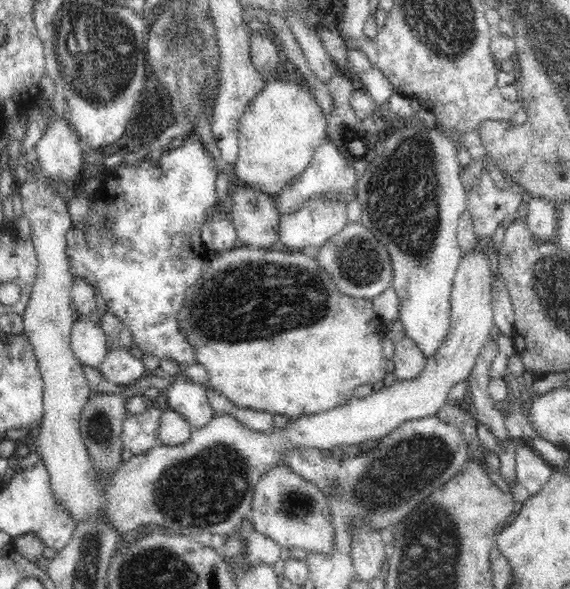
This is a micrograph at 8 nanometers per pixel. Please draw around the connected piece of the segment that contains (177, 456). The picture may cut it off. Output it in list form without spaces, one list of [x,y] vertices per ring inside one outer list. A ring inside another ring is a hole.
[[[33,158],[32,161],[37,169],[34,170],[34,174],[29,171],[29,177],[22,184],[20,193],[16,200],[18,202],[18,206],[20,207],[20,213],[29,220],[31,232],[30,239],[33,242],[34,250],[36,251],[36,258],[38,259],[38,272],[36,272],[34,288],[32,290],[32,294],[30,294],[30,300],[28,300],[27,308],[23,315],[23,334],[26,335],[26,338],[28,338],[30,344],[34,347],[34,354],[37,358],[39,369],[41,370],[44,385],[44,414],[41,425],[39,426],[39,435],[35,441],[36,449],[34,452],[39,454],[40,460],[44,461],[50,477],[50,488],[52,489],[52,494],[54,499],[56,499],[56,503],[60,503],[60,505],[62,505],[62,509],[70,511],[70,515],[72,515],[74,523],[82,523],[93,515],[104,515],[104,517],[106,517],[106,521],[112,524],[112,527],[118,531],[118,545],[121,545],[122,542],[136,539],[141,533],[144,533],[146,529],[152,529],[153,527],[161,527],[170,533],[190,536],[192,538],[198,538],[198,536],[201,534],[231,535],[234,528],[238,527],[239,524],[243,522],[244,518],[249,517],[251,513],[253,494],[260,476],[264,476],[264,474],[266,474],[266,472],[268,472],[272,466],[276,466],[276,464],[284,465],[284,454],[286,454],[286,452],[290,452],[290,450],[294,450],[294,448],[317,448],[318,450],[327,450],[327,452],[330,452],[332,448],[337,449],[344,448],[344,446],[358,446],[359,444],[362,444],[362,442],[366,442],[366,440],[384,438],[386,434],[390,434],[394,428],[398,428],[398,426],[400,426],[400,424],[404,424],[404,422],[436,416],[437,412],[448,402],[447,396],[450,389],[455,384],[458,384],[458,382],[467,380],[468,376],[470,376],[470,372],[472,372],[472,368],[474,368],[474,364],[476,364],[476,358],[478,358],[478,354],[480,354],[480,348],[482,348],[482,346],[484,346],[484,344],[490,340],[490,336],[492,336],[492,328],[494,328],[495,323],[494,314],[492,312],[492,297],[490,297],[490,292],[492,289],[490,263],[488,263],[488,254],[490,251],[488,251],[488,249],[482,245],[482,241],[478,239],[474,244],[474,248],[470,248],[466,254],[461,254],[456,274],[454,274],[453,288],[451,292],[451,323],[448,329],[448,334],[444,337],[444,340],[438,347],[438,350],[429,359],[427,359],[424,370],[422,370],[422,372],[420,372],[420,374],[418,374],[414,380],[398,379],[390,386],[384,386],[379,391],[373,391],[372,394],[370,394],[370,396],[366,396],[366,398],[352,398],[346,404],[343,404],[338,408],[333,408],[332,410],[315,415],[291,419],[291,421],[284,428],[274,427],[268,432],[252,431],[252,429],[244,426],[244,424],[240,424],[240,421],[234,419],[234,417],[230,415],[214,415],[212,420],[208,421],[208,424],[205,424],[202,428],[194,429],[191,437],[182,444],[168,446],[160,442],[158,445],[154,446],[154,448],[151,448],[146,454],[132,456],[128,461],[122,461],[120,466],[118,466],[116,470],[113,470],[113,473],[109,479],[106,479],[103,483],[98,483],[98,481],[96,481],[96,475],[94,475],[94,469],[92,469],[94,468],[94,461],[92,461],[92,457],[90,457],[90,453],[88,453],[88,449],[86,448],[86,443],[84,443],[84,439],[82,438],[79,421],[81,412],[83,411],[84,405],[87,403],[91,391],[90,387],[88,387],[88,380],[86,377],[84,377],[82,363],[76,358],[76,355],[71,349],[71,330],[77,316],[74,314],[74,308],[72,307],[71,286],[73,278],[69,269],[68,255],[66,252],[67,230],[70,228],[70,226],[72,226],[72,220],[70,219],[70,215],[68,213],[67,201],[69,197],[62,198],[60,195],[54,193],[54,191],[52,191],[52,187],[50,187],[50,183],[53,182],[55,185],[55,183],[58,181],[52,181],[52,179],[50,179],[46,173],[42,173],[42,171],[40,171],[40,167],[38,167],[38,160]]]

